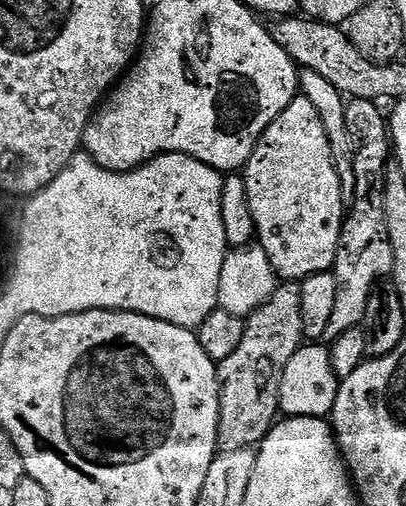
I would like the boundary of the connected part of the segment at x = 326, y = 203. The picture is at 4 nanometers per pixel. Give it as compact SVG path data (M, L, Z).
M303 97L295 98L291 105L287 105L287 109L283 109L283 113L279 113L279 117L275 117L275 121L271 121L251 153L243 174L247 185L247 201L251 205L251 217L255 217L256 242L267 253L271 269L275 269L278 280L300 281L324 271L332 272L347 204L341 196L339 173L335 173L327 129L323 129L323 121L319 121L319 113L315 105L311 105L311 101Z

